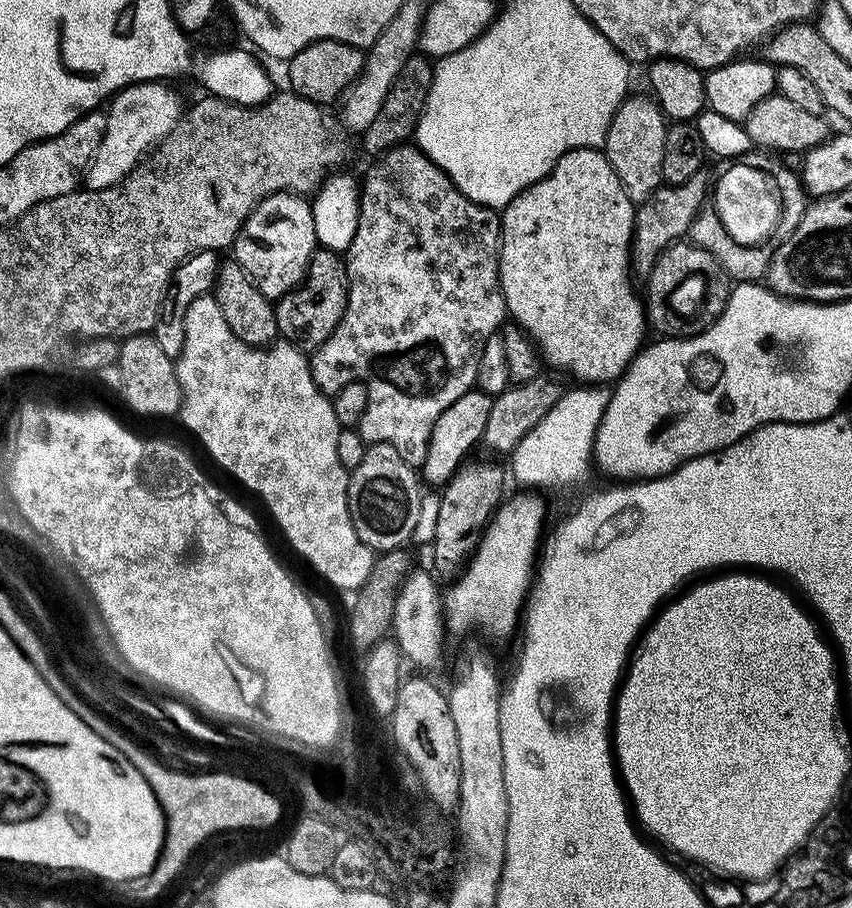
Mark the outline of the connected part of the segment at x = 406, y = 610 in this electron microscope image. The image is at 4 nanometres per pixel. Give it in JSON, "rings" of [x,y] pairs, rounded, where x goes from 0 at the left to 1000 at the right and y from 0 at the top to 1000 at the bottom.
{"rings":[[[484,628],[473,638],[462,667],[458,696],[479,731],[499,731],[502,736],[512,736],[521,722],[523,680],[519,669],[518,649],[512,649],[512,643],[507,640],[508,631],[502,630]]]}

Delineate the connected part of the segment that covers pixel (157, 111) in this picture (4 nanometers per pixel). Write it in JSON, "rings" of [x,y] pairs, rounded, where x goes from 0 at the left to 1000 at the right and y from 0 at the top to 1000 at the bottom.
{"rings":[[[168,88],[130,107],[124,119],[124,145],[97,193],[96,203],[102,210],[124,209],[141,203],[188,155],[197,151],[200,143],[211,138],[218,119],[211,116],[211,106],[200,94],[185,88]]]}

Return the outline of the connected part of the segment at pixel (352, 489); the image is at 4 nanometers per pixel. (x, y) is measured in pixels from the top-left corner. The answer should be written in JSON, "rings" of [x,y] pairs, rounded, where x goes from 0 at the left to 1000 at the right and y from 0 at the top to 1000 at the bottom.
{"rings":[[[433,489],[425,509],[408,526],[408,561],[423,596],[438,609],[464,608],[475,602],[493,577],[493,533],[489,517],[482,515],[457,489]]]}

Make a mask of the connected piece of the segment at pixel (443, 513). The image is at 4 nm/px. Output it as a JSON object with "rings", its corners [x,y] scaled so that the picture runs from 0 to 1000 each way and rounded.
{"rings":[[[549,509],[541,513],[532,522],[531,528],[520,534],[518,541],[521,543],[516,546],[516,556],[512,559],[512,578],[507,581],[507,612],[511,623],[508,623],[508,627],[513,633],[516,631],[529,635],[539,631],[543,627],[545,621],[553,617],[568,583],[573,580],[573,574],[577,572],[579,566],[582,565],[583,559],[587,558],[594,546],[594,541],[592,542],[593,517],[590,520],[582,511],[554,510]]]}

